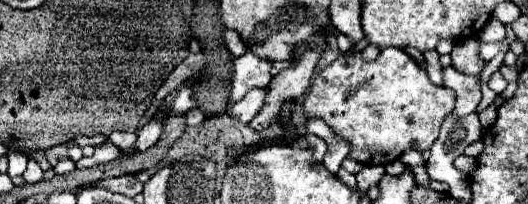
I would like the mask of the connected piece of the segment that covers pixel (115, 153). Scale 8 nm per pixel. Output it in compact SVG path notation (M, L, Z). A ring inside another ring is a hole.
M105 142L105 144L99 144L95 148L95 154L93 156L87 156L87 158L81 158L77 162L77 168L89 168L89 166L97 166L97 164L107 164L107 162L113 162L115 158L119 158L121 150L111 144L111 142Z

